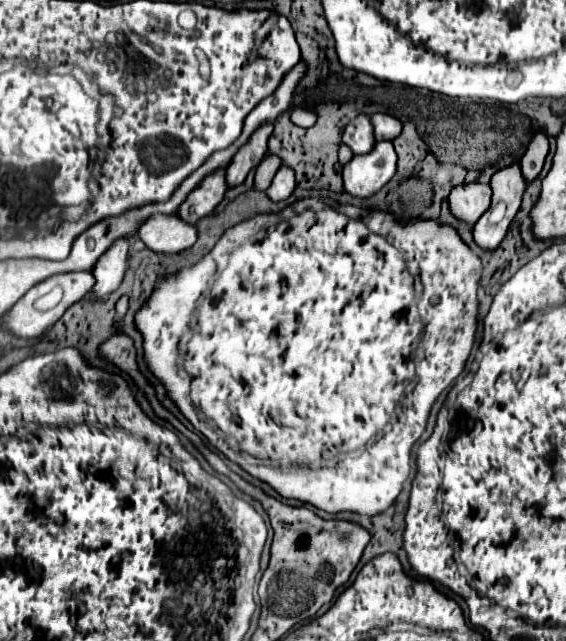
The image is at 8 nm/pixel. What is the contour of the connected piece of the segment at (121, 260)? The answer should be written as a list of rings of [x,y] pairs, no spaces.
[[[118,240],[114,248],[108,248],[94,266],[92,274],[96,278],[94,286],[94,296],[100,300],[106,300],[122,282],[124,272],[126,272],[126,260],[128,260],[128,248],[130,240]]]

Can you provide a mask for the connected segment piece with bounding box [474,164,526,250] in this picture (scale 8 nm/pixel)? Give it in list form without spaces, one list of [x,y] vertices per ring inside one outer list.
[[[510,164],[498,170],[492,180],[492,204],[474,224],[474,240],[480,248],[494,250],[500,246],[506,230],[516,216],[526,188],[526,180],[520,172],[520,164]]]

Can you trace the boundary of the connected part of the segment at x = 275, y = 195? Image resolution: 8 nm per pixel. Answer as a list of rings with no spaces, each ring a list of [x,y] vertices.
[[[280,166],[280,170],[276,172],[276,176],[274,176],[270,188],[266,190],[266,194],[268,194],[274,202],[278,202],[278,200],[286,200],[286,198],[292,194],[294,188],[296,188],[294,170],[288,168],[288,166]]]

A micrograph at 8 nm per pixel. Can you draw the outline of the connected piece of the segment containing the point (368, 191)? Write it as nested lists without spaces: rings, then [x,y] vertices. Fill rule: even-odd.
[[[376,142],[368,154],[356,154],[344,164],[344,190],[352,196],[372,196],[396,172],[392,142]]]

